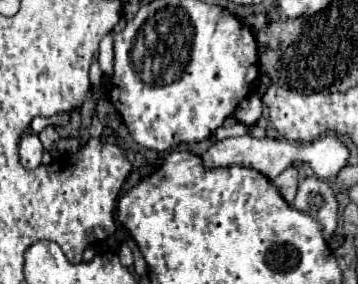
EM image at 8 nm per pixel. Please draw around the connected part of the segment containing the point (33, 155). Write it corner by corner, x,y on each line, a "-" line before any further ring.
24,134
20,140
20,162
26,170
34,170
42,162
42,142
36,134

